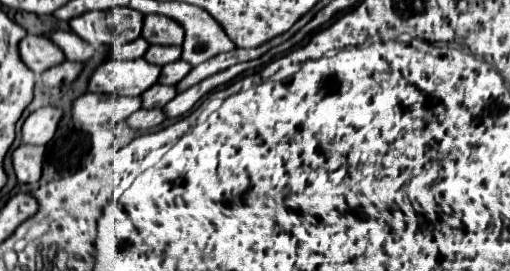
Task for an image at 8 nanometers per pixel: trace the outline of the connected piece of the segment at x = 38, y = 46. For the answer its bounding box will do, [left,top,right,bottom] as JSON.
[20,35,66,73]

